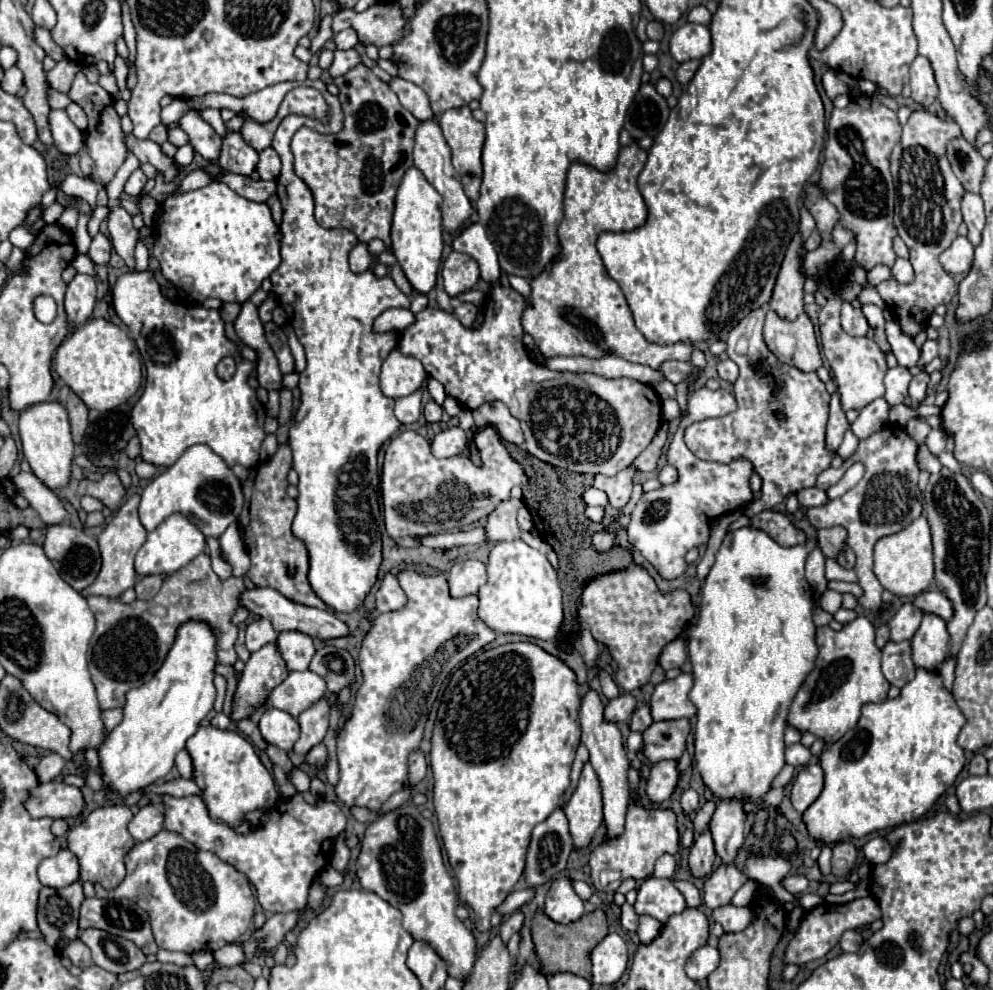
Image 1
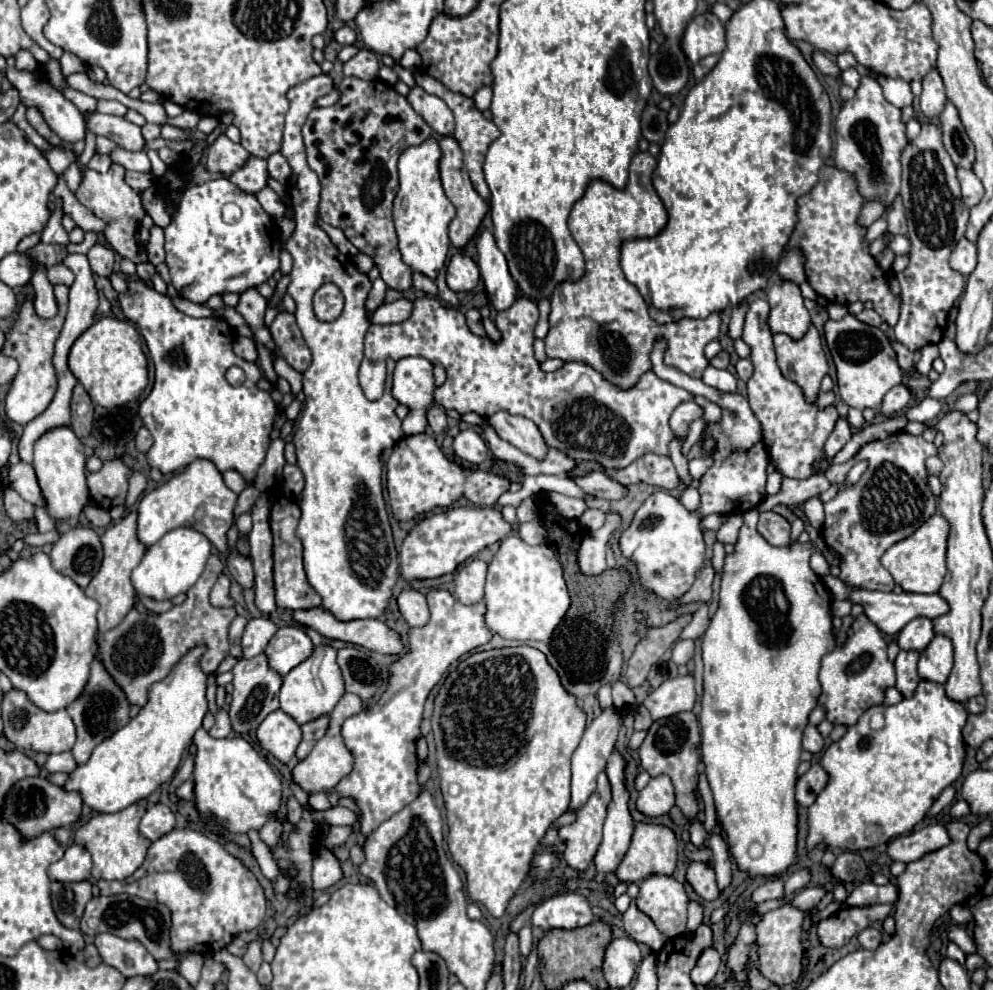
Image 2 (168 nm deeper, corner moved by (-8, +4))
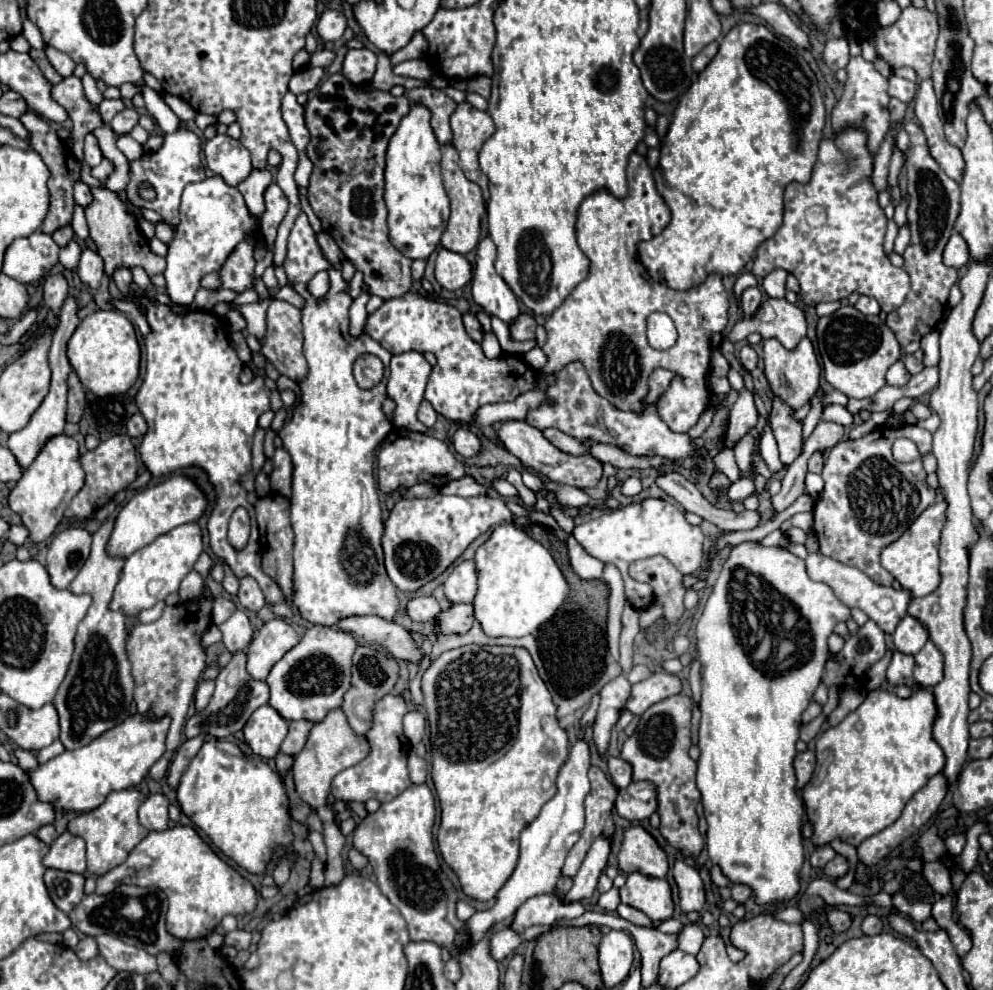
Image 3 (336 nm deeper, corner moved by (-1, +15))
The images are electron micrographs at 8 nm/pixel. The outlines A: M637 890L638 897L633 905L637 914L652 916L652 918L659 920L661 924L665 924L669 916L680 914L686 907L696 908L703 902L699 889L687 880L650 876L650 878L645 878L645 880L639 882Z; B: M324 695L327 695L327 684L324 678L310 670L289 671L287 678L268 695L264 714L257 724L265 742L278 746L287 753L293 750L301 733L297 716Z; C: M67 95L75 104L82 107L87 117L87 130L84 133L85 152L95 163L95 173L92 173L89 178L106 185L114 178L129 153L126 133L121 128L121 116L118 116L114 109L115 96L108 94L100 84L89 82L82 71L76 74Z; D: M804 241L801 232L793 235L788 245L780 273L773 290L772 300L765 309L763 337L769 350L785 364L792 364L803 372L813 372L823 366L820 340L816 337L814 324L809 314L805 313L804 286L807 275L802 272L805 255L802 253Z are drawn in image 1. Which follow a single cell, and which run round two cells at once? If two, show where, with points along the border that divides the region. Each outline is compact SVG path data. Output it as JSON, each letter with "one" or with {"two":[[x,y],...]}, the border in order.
{"A":{"two":[[673,879],[673,885],[681,893],[687,906]]},"B":{"two":[[266,706],[283,709],[296,717]]},"C":"one","D":{"two":[[766,308],[773,309],[787,319],[793,319],[801,312],[804,313]]}}

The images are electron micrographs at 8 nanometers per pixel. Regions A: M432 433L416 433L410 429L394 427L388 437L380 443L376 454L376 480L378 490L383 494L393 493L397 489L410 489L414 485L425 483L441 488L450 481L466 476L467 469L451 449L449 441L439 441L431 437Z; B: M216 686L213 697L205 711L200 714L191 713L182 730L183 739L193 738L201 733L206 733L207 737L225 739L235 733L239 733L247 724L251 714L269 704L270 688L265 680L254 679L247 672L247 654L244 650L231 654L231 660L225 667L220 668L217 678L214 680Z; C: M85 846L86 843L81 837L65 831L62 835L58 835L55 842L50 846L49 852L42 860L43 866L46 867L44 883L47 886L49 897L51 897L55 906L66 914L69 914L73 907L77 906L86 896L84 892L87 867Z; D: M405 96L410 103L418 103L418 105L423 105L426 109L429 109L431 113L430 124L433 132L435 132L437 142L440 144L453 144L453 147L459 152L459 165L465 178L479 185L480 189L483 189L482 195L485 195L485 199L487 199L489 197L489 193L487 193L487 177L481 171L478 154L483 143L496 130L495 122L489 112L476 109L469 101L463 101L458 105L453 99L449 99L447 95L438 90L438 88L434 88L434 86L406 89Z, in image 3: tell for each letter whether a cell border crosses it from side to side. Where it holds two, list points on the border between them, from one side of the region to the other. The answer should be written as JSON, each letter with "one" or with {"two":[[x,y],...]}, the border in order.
{"A":"one","B":"one","C":{"two":[[46,868],[57,868],[59,870],[84,874]]},"D":{"two":[[457,103],[449,117],[452,143]]}}

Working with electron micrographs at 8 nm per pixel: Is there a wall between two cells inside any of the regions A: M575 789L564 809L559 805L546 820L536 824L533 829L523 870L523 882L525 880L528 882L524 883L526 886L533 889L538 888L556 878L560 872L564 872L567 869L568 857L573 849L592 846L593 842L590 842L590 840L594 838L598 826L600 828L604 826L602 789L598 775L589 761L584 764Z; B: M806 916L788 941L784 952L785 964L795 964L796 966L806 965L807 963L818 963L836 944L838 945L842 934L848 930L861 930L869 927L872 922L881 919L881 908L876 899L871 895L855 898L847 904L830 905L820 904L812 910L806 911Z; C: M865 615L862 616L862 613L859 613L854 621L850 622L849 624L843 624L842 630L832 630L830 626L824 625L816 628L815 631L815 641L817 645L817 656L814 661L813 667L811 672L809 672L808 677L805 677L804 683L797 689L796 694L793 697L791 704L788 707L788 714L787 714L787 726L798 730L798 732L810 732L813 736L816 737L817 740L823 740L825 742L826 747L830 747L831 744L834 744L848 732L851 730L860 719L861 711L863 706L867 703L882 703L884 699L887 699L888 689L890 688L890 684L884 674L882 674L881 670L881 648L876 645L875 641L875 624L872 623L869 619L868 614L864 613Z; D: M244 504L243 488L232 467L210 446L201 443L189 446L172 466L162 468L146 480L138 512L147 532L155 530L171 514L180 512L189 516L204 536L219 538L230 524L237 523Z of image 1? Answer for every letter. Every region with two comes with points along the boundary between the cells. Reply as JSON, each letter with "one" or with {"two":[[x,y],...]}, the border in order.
{"A":{"two":[[564,809],[563,812],[567,817],[568,829],[574,848]]},"B":"one","C":"one","D":"one"}

